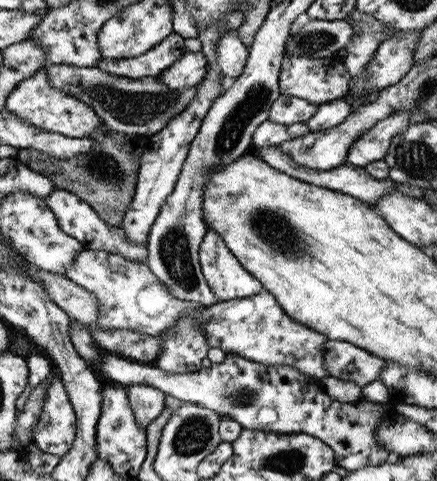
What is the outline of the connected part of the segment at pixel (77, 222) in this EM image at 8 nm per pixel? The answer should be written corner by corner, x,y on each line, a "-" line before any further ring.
57,188
48,198
45,199
50,211
54,214
56,222
62,229
62,232
76,238
85,248
91,250
105,251
119,255
128,261
146,261
148,250
146,245
134,244
127,239
123,226
113,227
98,216
98,213
80,196
73,192
68,192
65,188

